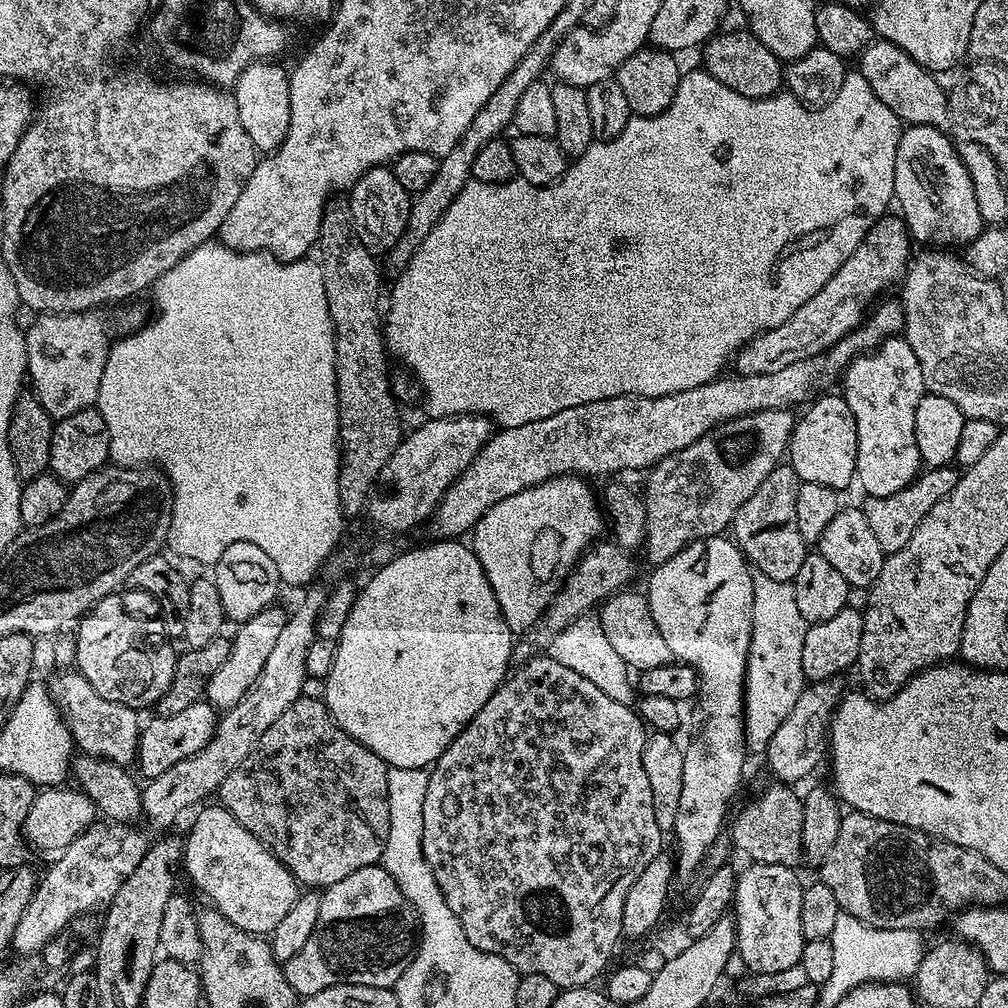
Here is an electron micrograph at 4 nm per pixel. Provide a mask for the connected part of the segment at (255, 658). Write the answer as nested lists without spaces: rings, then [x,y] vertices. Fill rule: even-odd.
[[[269,606],[263,608],[254,618],[243,621],[236,632],[236,636],[231,637],[232,653],[230,658],[221,669],[210,678],[208,690],[206,693],[207,703],[211,704],[217,710],[227,710],[246,695],[254,686],[258,674],[262,674],[262,666],[266,666],[266,658],[270,655],[270,650],[274,650],[274,645],[278,643],[278,638],[282,635],[282,626],[286,626],[289,618],[287,611]]]

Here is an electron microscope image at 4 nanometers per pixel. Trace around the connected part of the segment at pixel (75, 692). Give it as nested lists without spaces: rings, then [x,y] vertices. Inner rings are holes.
[[[64,670],[56,680],[54,696],[62,705],[63,715],[75,747],[87,756],[101,756],[118,765],[128,766],[136,759],[140,748],[142,720],[139,720],[137,709],[127,708],[118,702],[110,702],[86,682],[81,672]],[[64,703],[64,704],[63,704]]]

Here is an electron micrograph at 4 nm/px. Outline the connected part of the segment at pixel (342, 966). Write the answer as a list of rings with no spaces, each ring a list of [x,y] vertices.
[[[379,863],[354,870],[342,882],[334,882],[322,892],[322,911],[315,930],[306,938],[306,946],[294,954],[294,958],[283,961],[286,982],[297,997],[313,996],[339,984],[361,984],[375,988],[391,989],[402,978],[406,966],[412,961],[418,947],[418,917],[412,904],[398,890],[398,882]]]

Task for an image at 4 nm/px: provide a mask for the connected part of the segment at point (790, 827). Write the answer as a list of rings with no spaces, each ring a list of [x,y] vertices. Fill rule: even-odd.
[[[779,782],[773,783],[773,788],[768,788],[760,797],[756,804],[752,804],[736,820],[736,825],[732,828],[730,835],[730,844],[733,849],[736,848],[753,864],[777,864],[787,868],[796,868],[801,863],[804,855],[802,846],[802,810],[804,802],[801,793],[795,787],[785,786]]]

